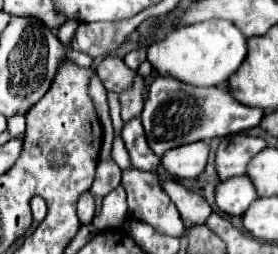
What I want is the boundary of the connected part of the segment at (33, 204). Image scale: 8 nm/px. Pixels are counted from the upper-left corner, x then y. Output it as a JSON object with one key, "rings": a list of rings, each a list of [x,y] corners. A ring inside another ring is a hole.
{"rings":[[[34,197],[30,202],[30,207],[32,211],[32,225],[28,230],[28,235],[32,234],[37,228],[37,225],[45,219],[45,201],[41,197]]]}

